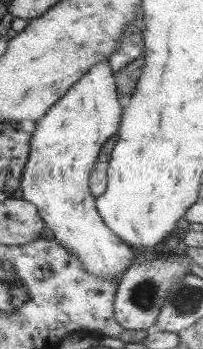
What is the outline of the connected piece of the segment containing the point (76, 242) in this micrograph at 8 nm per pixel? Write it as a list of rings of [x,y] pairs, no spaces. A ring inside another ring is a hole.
[[[109,60],[96,63],[88,74],[70,87],[66,95],[38,120],[31,139],[30,158],[26,162],[20,188],[22,198],[36,206],[40,219],[52,231],[54,239],[79,258],[88,274],[95,274],[100,278],[113,278],[115,282],[119,282],[125,271],[133,264],[138,252],[122,242],[106,227],[98,212],[96,197],[92,196],[89,185],[89,178],[98,162],[102,146],[108,139],[118,134],[121,124],[123,107],[118,100],[115,80],[116,76],[110,70]]]

